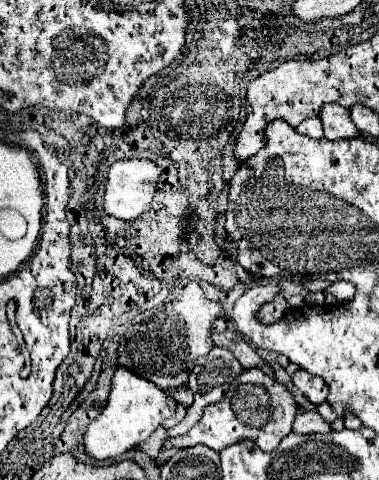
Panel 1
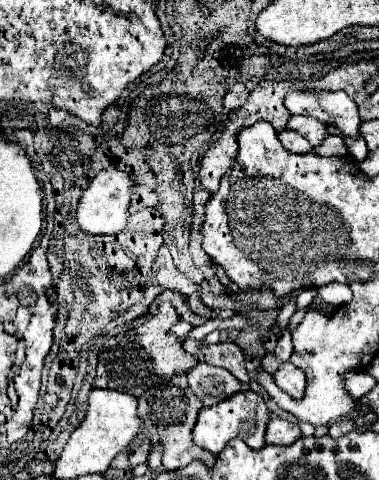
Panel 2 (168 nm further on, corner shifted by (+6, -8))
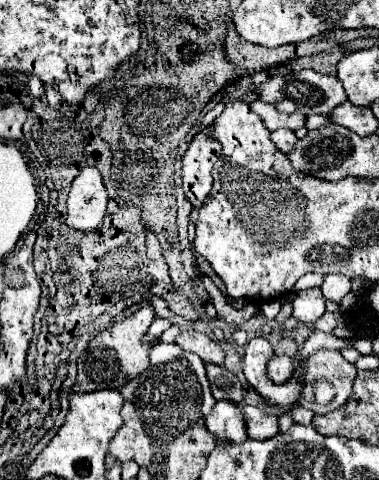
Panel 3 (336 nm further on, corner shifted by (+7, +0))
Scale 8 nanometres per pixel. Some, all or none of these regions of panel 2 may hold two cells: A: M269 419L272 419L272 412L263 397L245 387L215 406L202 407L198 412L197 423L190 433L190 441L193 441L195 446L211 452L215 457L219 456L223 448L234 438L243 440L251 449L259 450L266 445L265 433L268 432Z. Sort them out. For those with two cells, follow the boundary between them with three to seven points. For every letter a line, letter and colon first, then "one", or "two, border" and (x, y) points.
A: one

